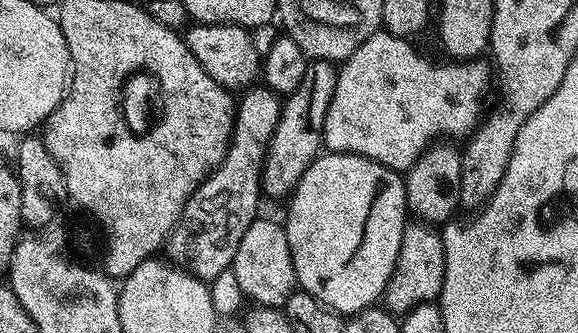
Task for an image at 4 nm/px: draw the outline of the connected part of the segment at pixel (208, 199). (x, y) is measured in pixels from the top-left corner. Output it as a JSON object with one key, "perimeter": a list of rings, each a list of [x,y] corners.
{"perimeter":[[[255,85],[241,92],[234,113],[234,132],[224,161],[188,197],[182,216],[178,218],[178,226],[169,236],[168,248],[170,247],[171,253],[174,254],[173,262],[200,280],[214,280],[224,270],[233,268],[236,249],[240,249],[240,240],[243,239],[244,233],[248,233],[248,225],[252,225],[254,220],[259,218],[258,198],[263,198],[264,195],[262,168],[274,130],[280,121],[282,104],[280,96],[265,85]]]}

